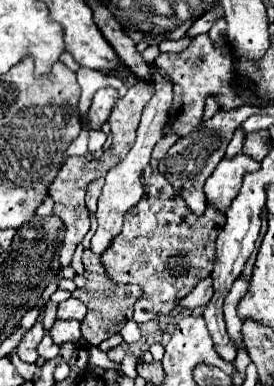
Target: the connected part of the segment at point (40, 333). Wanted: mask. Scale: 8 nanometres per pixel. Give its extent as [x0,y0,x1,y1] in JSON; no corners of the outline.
[16,319,44,363]

